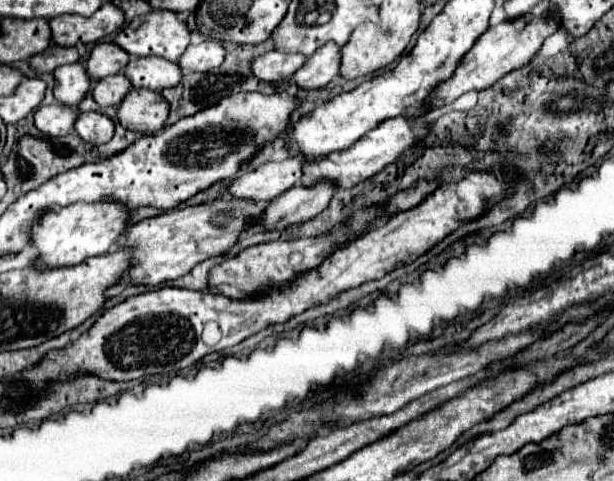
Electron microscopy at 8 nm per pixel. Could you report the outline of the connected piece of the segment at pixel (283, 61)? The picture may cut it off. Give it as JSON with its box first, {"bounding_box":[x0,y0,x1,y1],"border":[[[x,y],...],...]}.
{"bounding_box":[250,51,306,81],"border":[[[268,51],[260,57],[256,57],[250,65],[250,75],[262,79],[262,81],[280,81],[284,77],[290,77],[302,63],[306,61],[300,53],[280,53],[280,51]]]}

